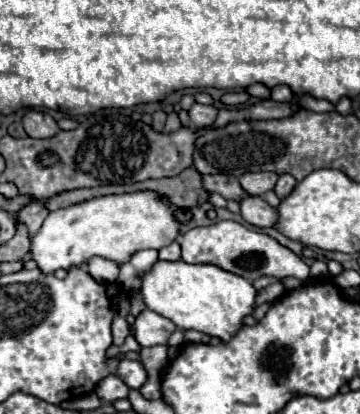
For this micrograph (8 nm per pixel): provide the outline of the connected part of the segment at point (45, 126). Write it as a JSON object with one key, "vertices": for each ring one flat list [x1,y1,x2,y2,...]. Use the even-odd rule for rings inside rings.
{"vertices":[[28,110,22,118,22,126,32,138,50,138,50,134,56,134,60,130,50,114,38,110]]}

